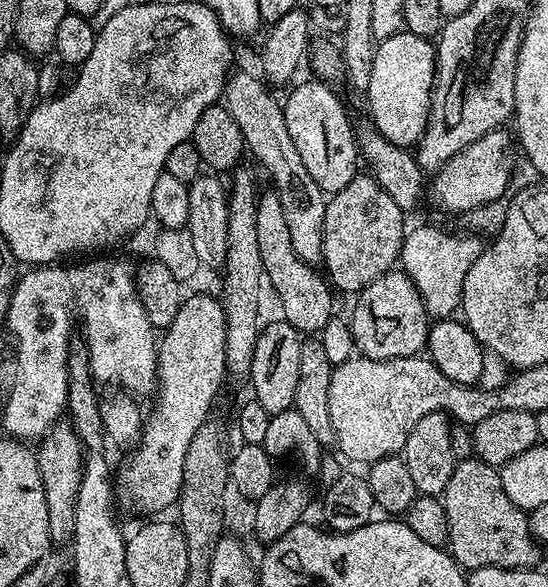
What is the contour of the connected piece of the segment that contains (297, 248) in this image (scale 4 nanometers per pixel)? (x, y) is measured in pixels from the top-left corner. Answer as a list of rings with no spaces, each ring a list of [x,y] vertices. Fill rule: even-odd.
[[[233,71],[224,86],[222,103],[226,110],[230,110],[230,118],[238,122],[238,130],[242,130],[245,149],[272,178],[271,185],[282,204],[294,254],[302,262],[316,266],[324,259],[324,227],[329,197],[306,171],[306,166],[298,154],[298,146],[294,146],[294,138],[290,138],[290,130],[286,130],[281,101],[276,101],[268,93],[269,85],[253,72]]]

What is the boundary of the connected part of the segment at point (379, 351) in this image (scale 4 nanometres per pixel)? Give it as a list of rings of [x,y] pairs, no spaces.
[[[393,270],[374,278],[355,297],[350,327],[359,355],[372,360],[393,360],[425,351],[430,317],[414,282],[403,270]]]

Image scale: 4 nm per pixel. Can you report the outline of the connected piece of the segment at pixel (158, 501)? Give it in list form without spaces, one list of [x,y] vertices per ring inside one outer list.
[[[192,296],[181,299],[180,309],[178,314],[174,314],[174,322],[170,327],[163,329],[162,335],[158,340],[158,351],[156,353],[156,382],[157,389],[154,393],[156,405],[152,408],[152,417],[148,416],[143,421],[143,432],[141,434],[140,442],[137,447],[134,447],[127,453],[128,461],[124,464],[124,469],[121,470],[120,476],[118,472],[118,488],[124,491],[124,496],[128,499],[128,504],[132,508],[137,508],[140,512],[152,512],[148,514],[160,514],[163,508],[168,508],[177,503],[180,499],[180,487],[182,486],[182,470],[186,466],[186,450],[190,450],[190,442],[194,442],[194,434],[207,422],[210,418],[208,412],[212,408],[212,403],[216,400],[216,395],[220,392],[220,387],[226,381],[226,314],[224,313],[224,305],[219,299],[216,300],[212,296]]]

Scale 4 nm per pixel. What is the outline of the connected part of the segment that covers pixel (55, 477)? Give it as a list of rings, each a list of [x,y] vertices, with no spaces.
[[[57,422],[39,441],[35,449],[38,470],[42,474],[42,490],[46,494],[46,518],[50,518],[50,538],[53,545],[71,545],[76,525],[76,503],[78,486],[84,473],[84,447],[76,436],[71,423]]]

